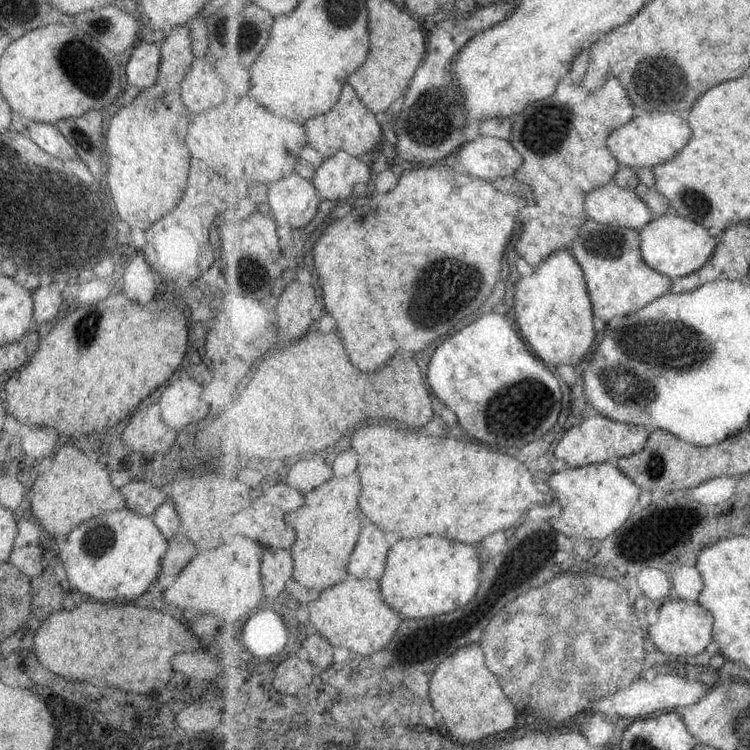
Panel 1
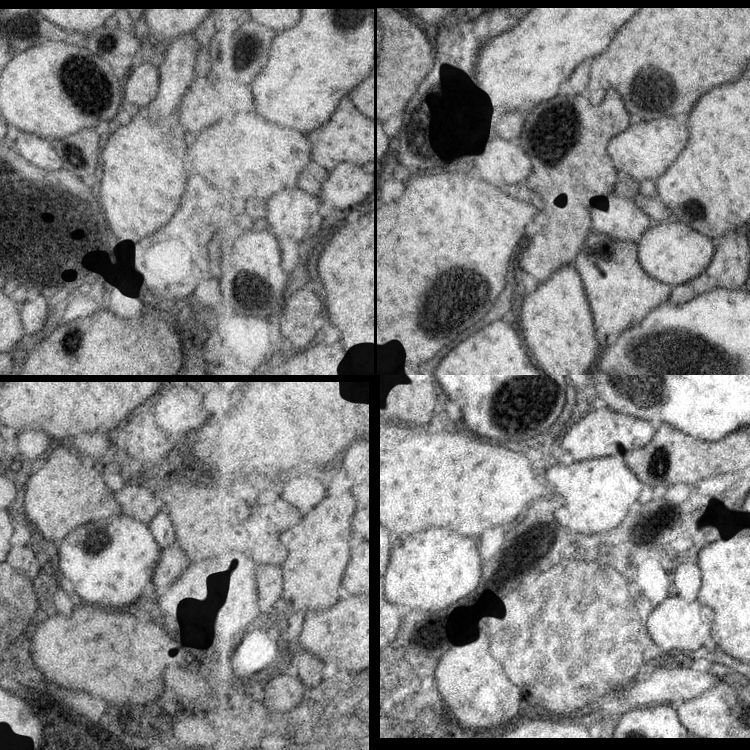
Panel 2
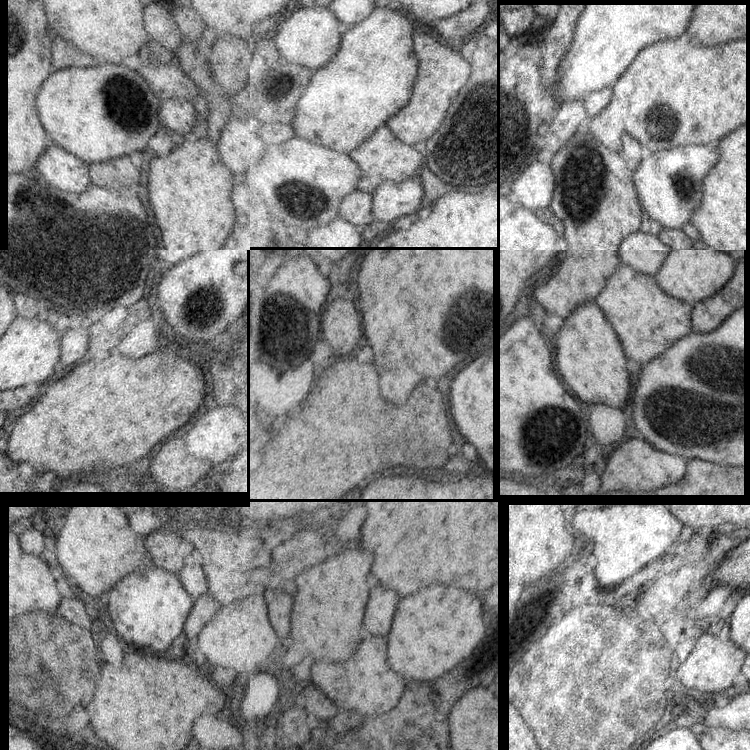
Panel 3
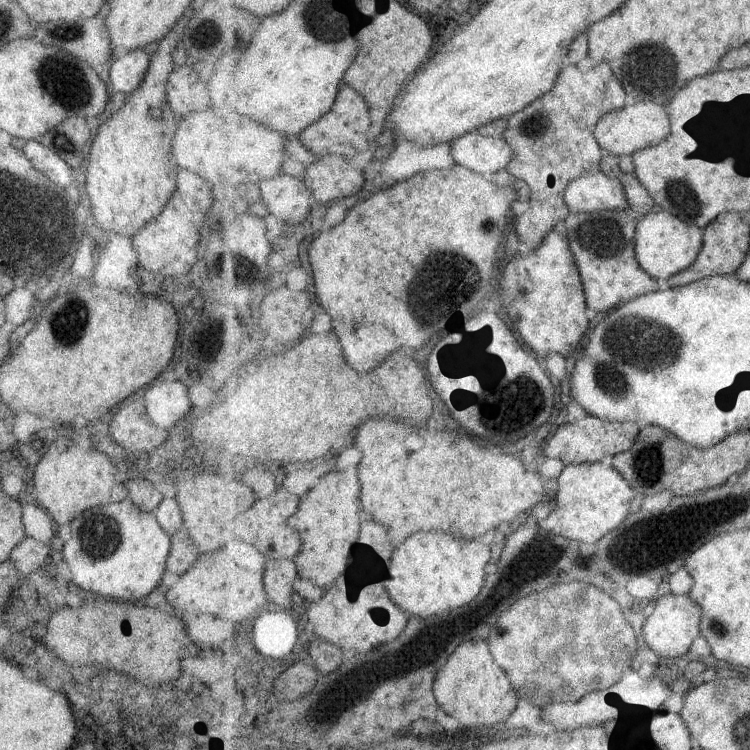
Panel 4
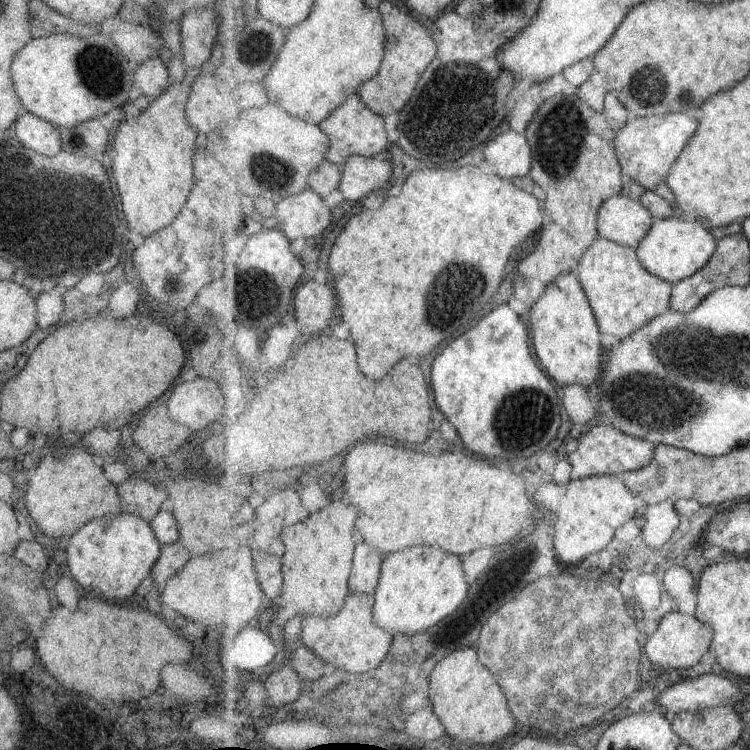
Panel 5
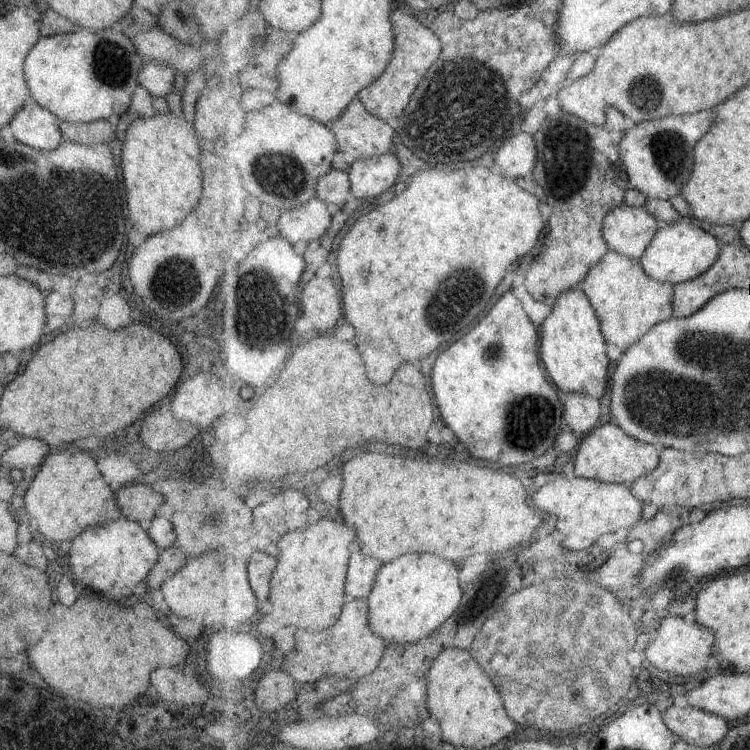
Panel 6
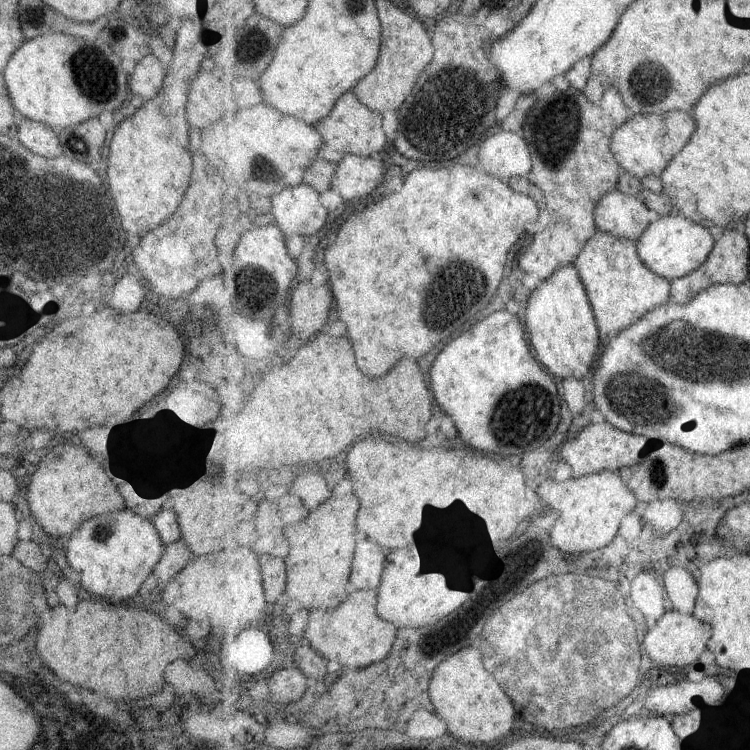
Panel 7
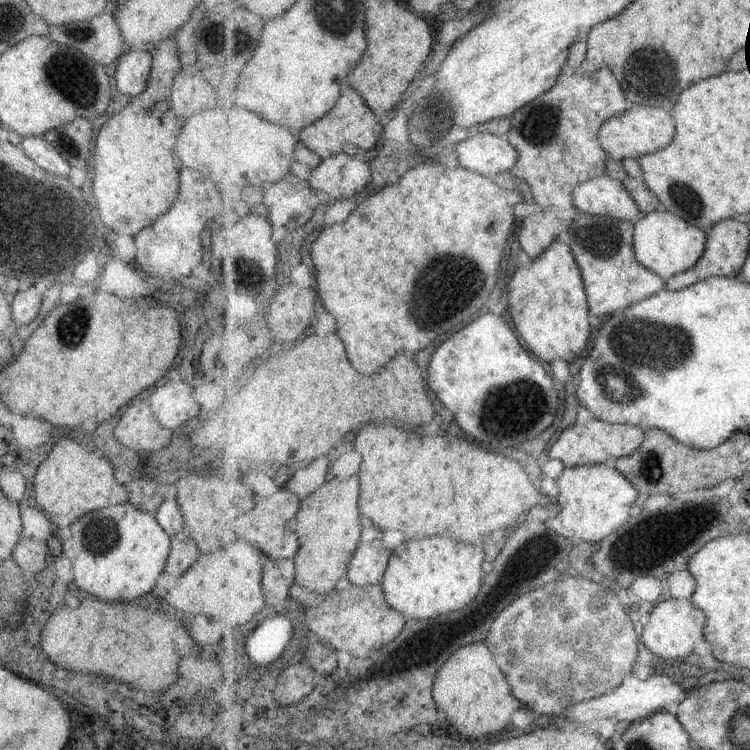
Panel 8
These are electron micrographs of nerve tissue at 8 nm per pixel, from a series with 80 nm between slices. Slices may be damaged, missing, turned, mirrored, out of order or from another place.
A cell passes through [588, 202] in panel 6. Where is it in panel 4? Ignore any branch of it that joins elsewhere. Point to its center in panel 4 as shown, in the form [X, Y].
[555, 142]

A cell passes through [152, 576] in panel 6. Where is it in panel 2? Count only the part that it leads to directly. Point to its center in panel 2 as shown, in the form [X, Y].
[172, 564]

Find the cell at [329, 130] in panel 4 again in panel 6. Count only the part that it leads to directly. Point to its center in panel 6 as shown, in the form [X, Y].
[362, 136]

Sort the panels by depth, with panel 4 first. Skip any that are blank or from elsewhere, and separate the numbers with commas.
4, 8, 1, 2, 7, 5, 3, 6

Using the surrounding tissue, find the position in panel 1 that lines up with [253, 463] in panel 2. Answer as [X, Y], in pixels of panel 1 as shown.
[257, 451]

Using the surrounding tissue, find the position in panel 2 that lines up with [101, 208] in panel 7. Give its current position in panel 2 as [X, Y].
[99, 216]

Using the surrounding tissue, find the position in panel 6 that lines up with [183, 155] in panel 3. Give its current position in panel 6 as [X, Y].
[154, 118]

